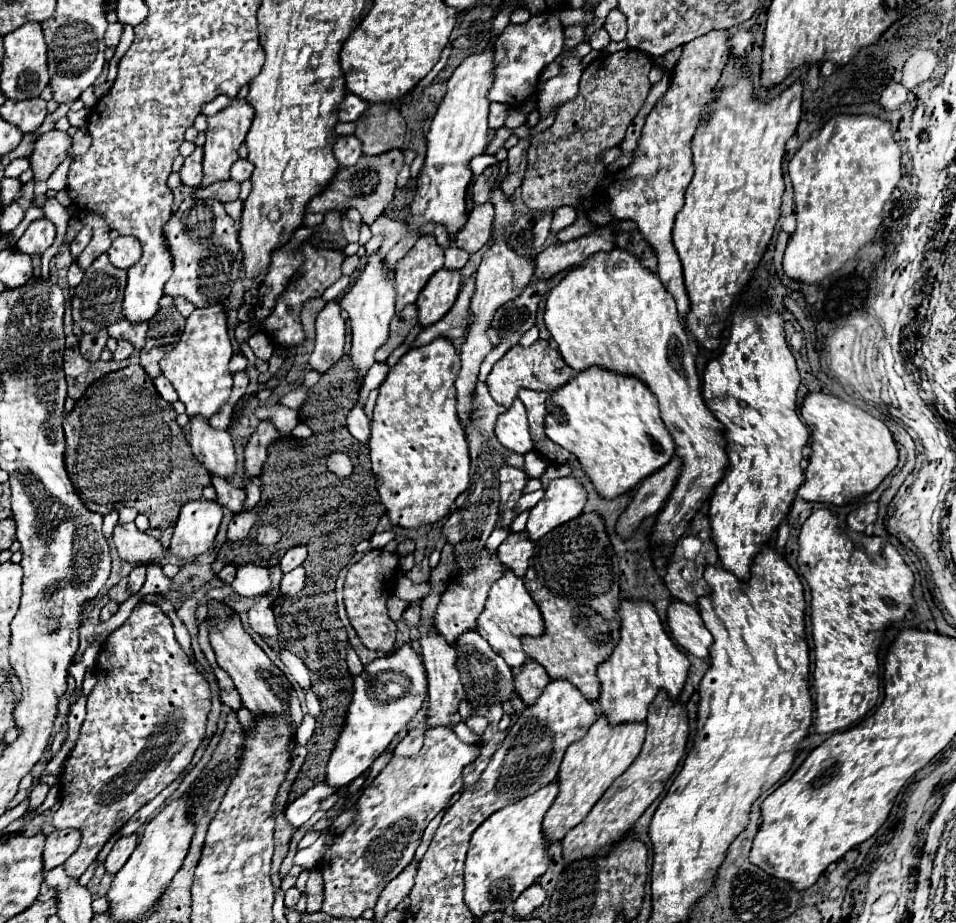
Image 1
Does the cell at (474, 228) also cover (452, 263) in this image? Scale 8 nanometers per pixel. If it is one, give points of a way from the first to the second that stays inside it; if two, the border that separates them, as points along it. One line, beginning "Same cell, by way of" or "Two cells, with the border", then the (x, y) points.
Two cells, with the border (454, 236), (455, 245), (459, 247), (459, 249), (465, 250), (468, 254), (470, 254)

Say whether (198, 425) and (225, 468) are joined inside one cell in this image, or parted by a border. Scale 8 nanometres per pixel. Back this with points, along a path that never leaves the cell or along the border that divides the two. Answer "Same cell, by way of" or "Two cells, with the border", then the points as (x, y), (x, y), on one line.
Same cell, by way of (208, 435)

